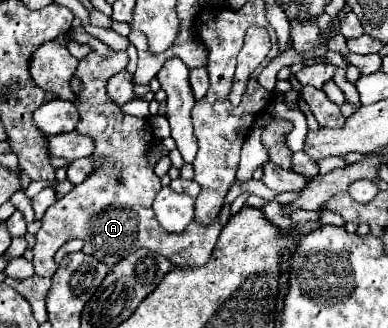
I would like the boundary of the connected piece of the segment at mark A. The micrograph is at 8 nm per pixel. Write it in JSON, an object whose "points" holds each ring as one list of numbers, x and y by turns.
{"points":[[91,51,85,59,79,61,75,77,81,79,83,89,81,93,77,93,79,101,75,103,81,115,77,133,95,139,93,155,97,159,103,157,103,165,91,177,87,177,87,181,83,181,55,205,51,205,41,219,43,227,35,237,37,245,33,249,31,261,35,267,35,275,39,277,53,277,53,273,57,271,55,253,65,241,71,239,81,239,85,243,81,251,85,255,93,255,107,267,117,265,123,257,135,253,141,247,167,257,175,267,205,265,223,229,219,221,215,221,213,225,199,225,195,220,180,234,167,233,163,231,163,227,159,227,151,205,161,189,161,179,153,173,153,165,149,163,147,155,153,149,161,149,165,153,165,147,161,141,155,139,151,123,147,119,125,115,105,91,109,77,123,71,127,61,127,51,111,53,107,57]]}

